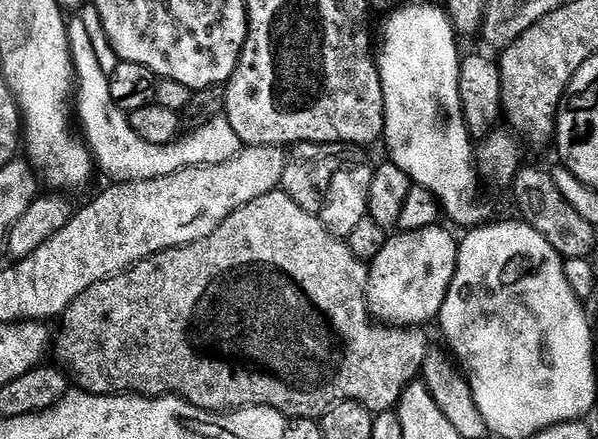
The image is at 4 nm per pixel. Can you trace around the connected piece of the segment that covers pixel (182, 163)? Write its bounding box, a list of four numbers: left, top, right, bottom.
[69,18,228,181]

